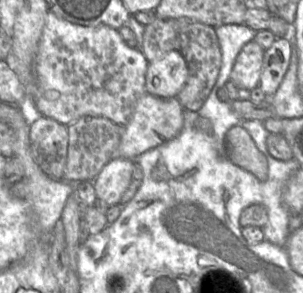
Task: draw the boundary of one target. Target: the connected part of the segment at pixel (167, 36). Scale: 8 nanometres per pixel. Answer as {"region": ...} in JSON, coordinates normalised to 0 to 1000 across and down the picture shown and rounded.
{"region":[[[627,61],[528,65],[475,89],[465,164],[495,212],[535,198],[561,174],[587,174],[614,208],[620,259],[584,324],[607,372],[657,375],[713,287],[733,215],[733,177],[710,96]]]}

